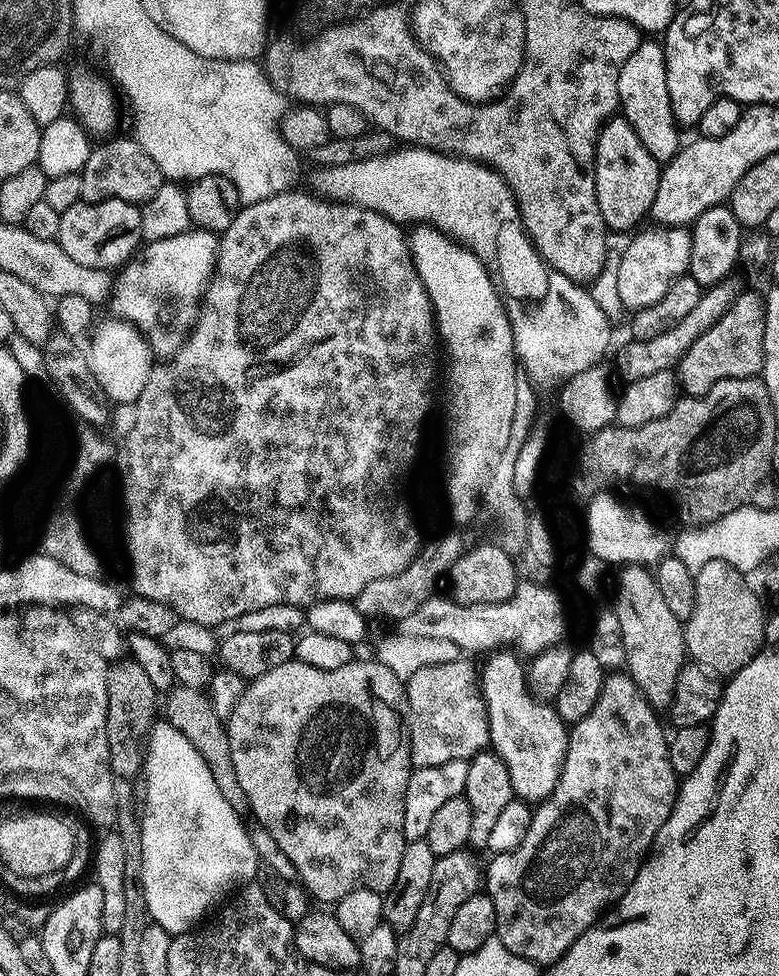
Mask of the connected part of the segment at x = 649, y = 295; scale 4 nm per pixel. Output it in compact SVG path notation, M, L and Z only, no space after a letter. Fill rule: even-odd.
M684 226L651 227L631 237L633 240L625 246L616 264L616 296L628 310L654 306L654 302L670 290L672 283L689 271L692 240L689 229Z

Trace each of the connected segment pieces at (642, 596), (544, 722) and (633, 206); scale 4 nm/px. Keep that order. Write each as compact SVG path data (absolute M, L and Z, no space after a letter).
M655 578L618 581L614 611L618 614L618 626L622 626L622 646L626 646L628 651L627 675L644 691L653 708L667 709L678 674L686 663L684 624L666 607Z
M481 671L478 688L488 710L488 738L496 755L506 762L506 770L510 770L513 793L529 802L545 800L558 782L568 753L569 725L551 703L537 700L528 691L523 671Z
M623 118L609 119L596 140L594 174L598 210L602 210L604 225L613 233L631 233L639 229L645 223L643 220L647 216L649 219L650 213L656 207L661 171L662 166L654 158L654 154L650 154L650 150L642 146L642 138L638 138L634 126L630 126L630 122Z

